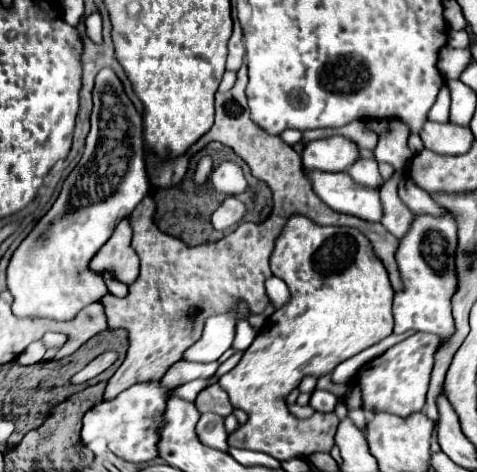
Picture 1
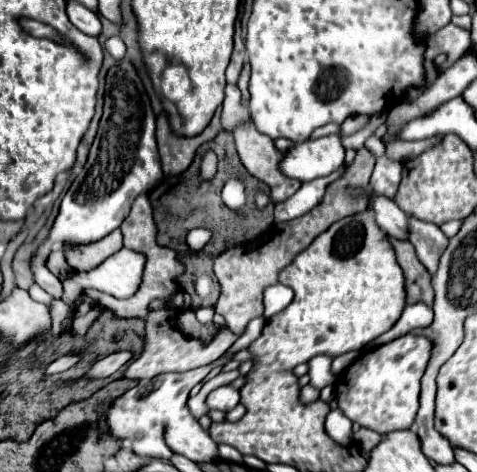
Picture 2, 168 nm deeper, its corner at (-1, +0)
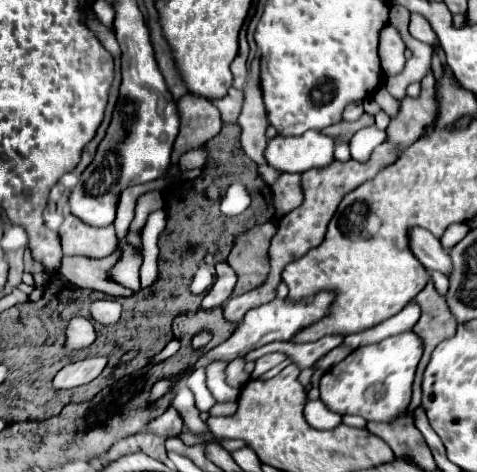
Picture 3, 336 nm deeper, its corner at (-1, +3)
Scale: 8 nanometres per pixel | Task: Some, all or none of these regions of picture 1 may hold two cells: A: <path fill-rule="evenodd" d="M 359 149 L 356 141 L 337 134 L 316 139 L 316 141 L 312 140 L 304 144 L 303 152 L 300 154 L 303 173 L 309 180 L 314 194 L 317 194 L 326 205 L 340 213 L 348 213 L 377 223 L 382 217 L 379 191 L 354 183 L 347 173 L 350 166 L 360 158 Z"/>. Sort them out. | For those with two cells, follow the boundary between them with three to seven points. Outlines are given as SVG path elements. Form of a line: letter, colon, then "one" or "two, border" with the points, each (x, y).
A: two, border (303, 167), (328, 172), (346, 172)

